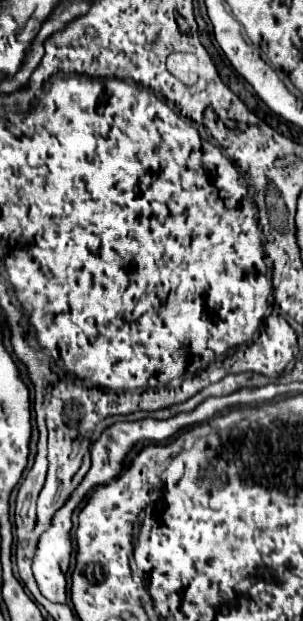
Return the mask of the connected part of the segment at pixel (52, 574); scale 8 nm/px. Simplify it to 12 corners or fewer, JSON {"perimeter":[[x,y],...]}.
{"perimeter":[[58,511],[42,533],[34,575],[42,595],[68,603],[72,513]]}

